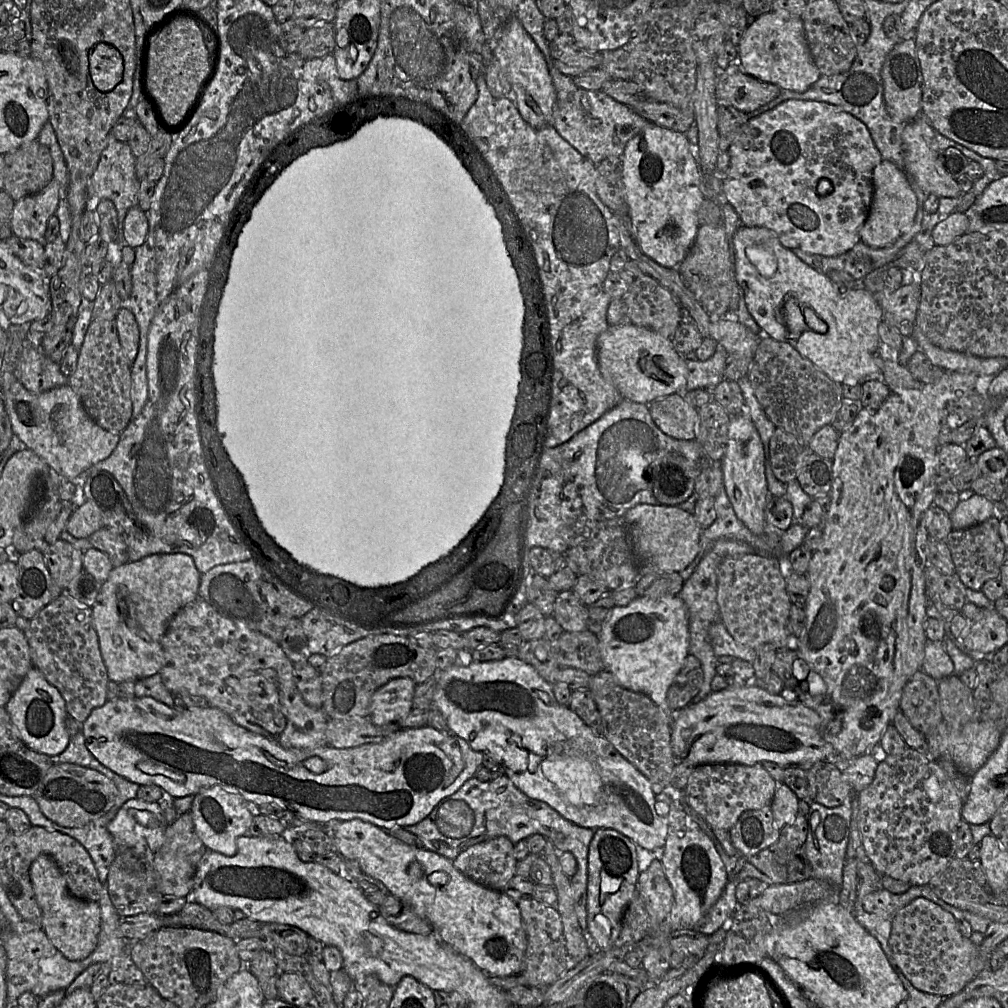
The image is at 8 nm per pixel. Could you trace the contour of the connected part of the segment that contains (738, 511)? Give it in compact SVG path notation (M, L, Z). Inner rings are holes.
M745 413L730 418L726 450L721 460L721 468L723 486L735 514L753 534L762 534L766 525L764 510L768 500L765 455L759 434Z

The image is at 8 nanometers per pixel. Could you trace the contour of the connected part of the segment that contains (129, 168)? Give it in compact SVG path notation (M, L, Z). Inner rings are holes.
M109 133L98 165L90 179L90 196L96 200L111 200L117 211L118 224L124 223L127 211L138 205L140 181L136 177L135 163L136 157L128 143L118 141L112 133Z

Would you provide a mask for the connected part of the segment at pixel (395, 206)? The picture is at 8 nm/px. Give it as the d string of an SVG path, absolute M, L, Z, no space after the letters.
M377 118L348 141L315 148L296 159L277 178L254 207L233 253L229 277L216 319L213 372L218 401L218 431L231 461L243 475L249 497L265 530L295 560L318 572L362 586L393 585L416 574L423 566L446 555L469 532L496 497L503 482L506 437L511 425L520 380L523 301L518 278L507 254L494 210L453 151L431 130L403 118Z

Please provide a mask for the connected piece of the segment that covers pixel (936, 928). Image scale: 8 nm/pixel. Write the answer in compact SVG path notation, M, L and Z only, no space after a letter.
M926 898L914 899L895 914L892 919L889 945L898 967L915 988L943 998L962 991L983 970L988 968L989 953L982 952L970 938L960 933L957 928L957 920L951 913Z

